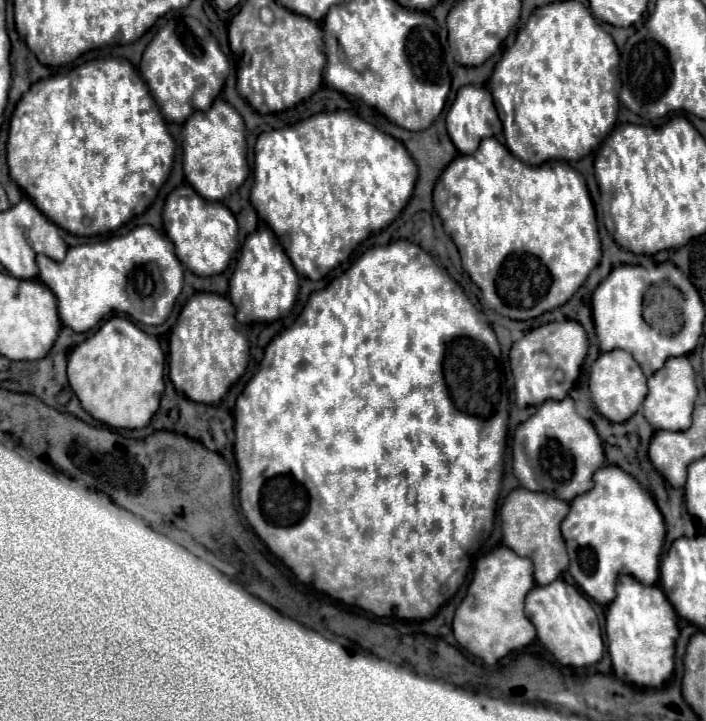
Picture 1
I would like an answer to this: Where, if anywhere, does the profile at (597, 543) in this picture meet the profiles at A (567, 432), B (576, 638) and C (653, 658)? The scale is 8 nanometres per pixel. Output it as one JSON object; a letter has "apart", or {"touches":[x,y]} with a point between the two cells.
{"A":{"touches":[593,483]},"B":{"touches":[583,592]},"C":{"touches":[634,578]}}

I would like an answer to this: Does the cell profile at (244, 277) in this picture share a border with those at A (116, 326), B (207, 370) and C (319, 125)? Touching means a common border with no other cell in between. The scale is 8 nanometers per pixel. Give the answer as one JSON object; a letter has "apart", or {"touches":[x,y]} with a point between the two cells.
{"A":"apart","B":{"touches":[234,310]},"C":{"touches":[283,248]}}

